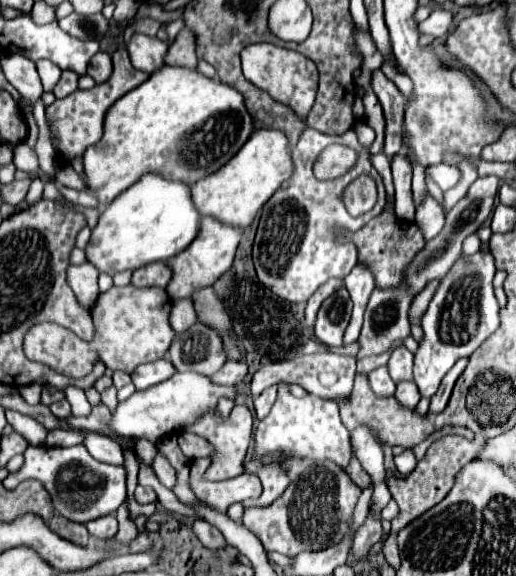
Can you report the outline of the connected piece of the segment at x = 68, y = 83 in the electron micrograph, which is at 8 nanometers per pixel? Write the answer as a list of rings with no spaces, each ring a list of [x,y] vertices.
[[[66,70],[66,72],[62,74],[62,78],[60,78],[58,86],[54,88],[54,94],[56,94],[56,98],[64,98],[64,96],[72,94],[72,92],[78,88],[78,78],[80,78],[80,76],[76,76],[74,72]]]

